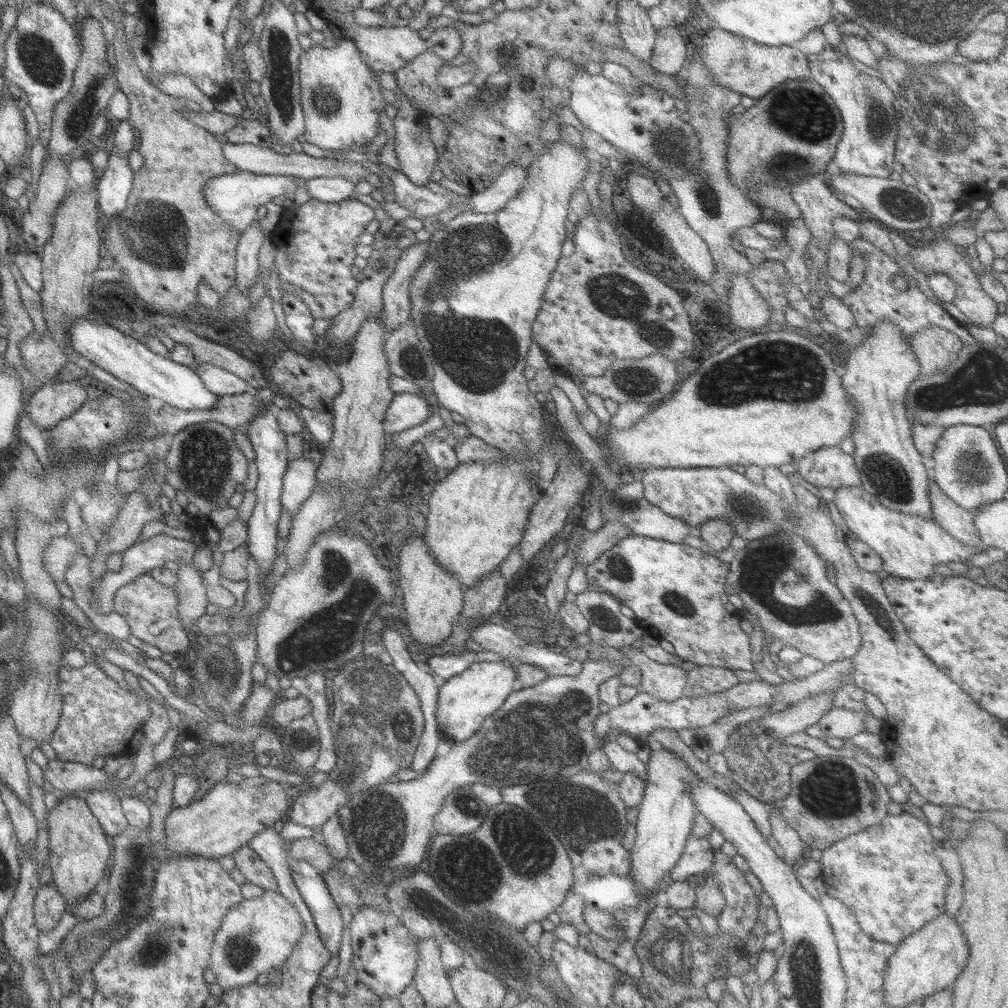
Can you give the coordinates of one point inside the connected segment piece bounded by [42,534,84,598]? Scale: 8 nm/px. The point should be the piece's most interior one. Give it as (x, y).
(63, 549)

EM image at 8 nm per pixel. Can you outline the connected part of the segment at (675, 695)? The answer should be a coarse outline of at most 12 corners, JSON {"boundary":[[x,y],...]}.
{"boundary":[[619,650],[640,670],[640,690],[661,702],[682,696],[686,666],[653,662]]}

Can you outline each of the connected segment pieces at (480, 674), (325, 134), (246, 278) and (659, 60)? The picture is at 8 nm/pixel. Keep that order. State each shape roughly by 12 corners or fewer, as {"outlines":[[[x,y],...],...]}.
{"outlines":[[[472,662],[438,688],[449,746],[477,732],[515,690],[545,677],[528,664]],[[355,45],[298,56],[303,140],[350,150],[386,105]],[[257,219],[239,234],[233,288],[255,284],[257,250],[266,238]],[[677,26],[657,29],[648,66],[678,77],[686,62]]]}

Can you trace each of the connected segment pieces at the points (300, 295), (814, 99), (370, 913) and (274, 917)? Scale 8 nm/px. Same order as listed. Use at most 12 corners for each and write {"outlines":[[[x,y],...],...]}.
{"outlines":[[[314,198],[284,209],[278,290],[313,319],[351,305],[373,209]],[[786,80],[728,118],[726,171],[750,199],[822,176],[831,98]],[[395,909],[354,910],[351,968],[381,999],[412,982],[420,938]],[[265,890],[227,910],[208,968],[223,991],[281,966],[302,932]]]}

